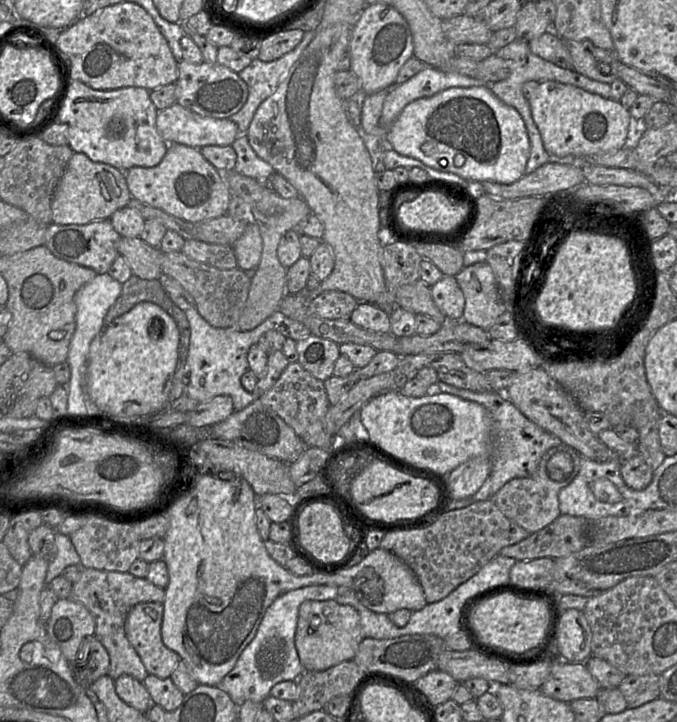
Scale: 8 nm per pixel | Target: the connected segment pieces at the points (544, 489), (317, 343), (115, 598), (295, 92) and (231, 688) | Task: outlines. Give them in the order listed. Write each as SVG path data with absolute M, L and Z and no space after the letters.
M561 443L543 454L533 475L511 479L490 499L508 519L530 534L537 532L561 515L558 494L575 478L579 472L580 463L581 455L573 447Z
M310 335L296 342L299 364L320 381L333 375L333 368L339 358L339 344L326 338Z
M82 568L79 580L73 583L70 598L83 604L94 617L94 635L105 647L110 658L108 675L115 680L120 675L127 674L143 682L149 673L127 639L124 624L128 612L134 605L141 602L163 603L165 589L156 586L146 578L138 578L129 572Z
M335 23L328 27L318 27L314 38L291 66L276 91L259 105L246 132L256 154L297 189L299 197L324 225L321 241L330 247L334 255L334 268L317 288L306 288L295 294L302 296L304 301L310 301L327 290L339 290L352 295L359 302L375 303L385 291L382 268L384 246L378 236L380 191L370 154L360 135L359 130L362 127L355 127L349 121L345 101L338 96L334 81L339 60L349 49L353 25L354 23Z
M326 584L301 587L280 595L268 607L254 639L219 685L237 706L248 700L263 703L274 685L287 680L297 681L303 674L304 668L295 646L300 605L306 600L335 600L337 588Z

